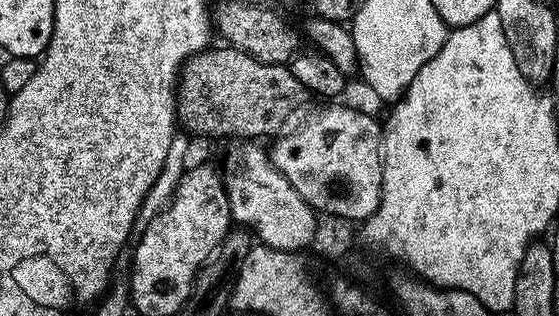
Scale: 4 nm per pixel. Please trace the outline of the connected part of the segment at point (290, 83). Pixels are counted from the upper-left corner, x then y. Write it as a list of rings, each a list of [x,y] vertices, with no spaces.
[[[220,46],[190,55],[181,66],[177,81],[178,124],[190,136],[210,135],[224,141],[257,141],[262,138],[260,135],[276,136],[282,130],[280,127],[304,105],[305,86],[288,66],[265,64],[233,46]]]

